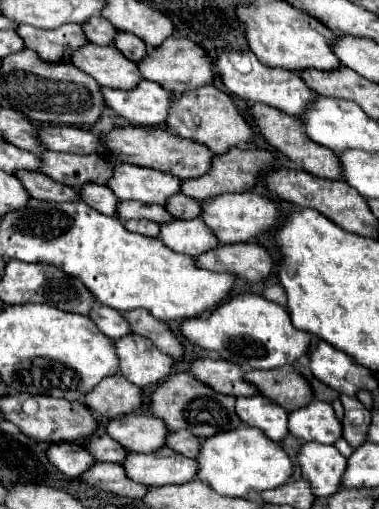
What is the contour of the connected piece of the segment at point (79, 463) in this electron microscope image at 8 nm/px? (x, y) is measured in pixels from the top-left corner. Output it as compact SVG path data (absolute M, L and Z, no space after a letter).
M54 443L46 449L46 457L68 477L78 477L96 463L96 459L90 457L90 453L78 443Z

